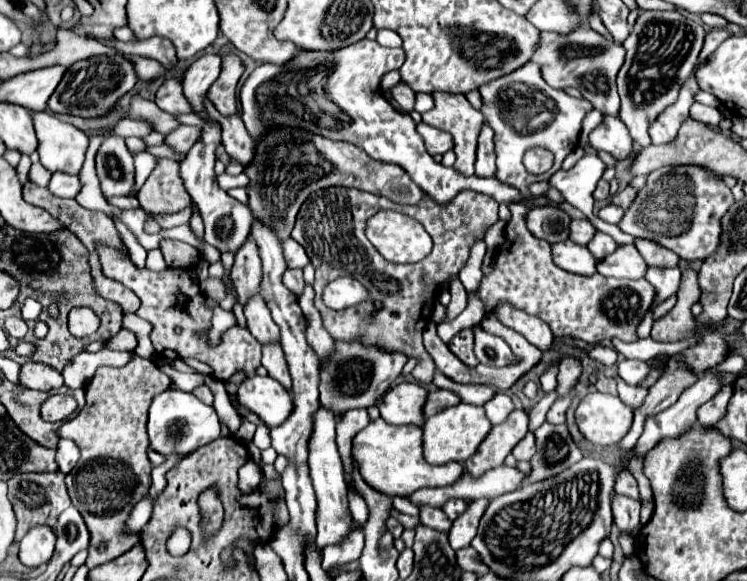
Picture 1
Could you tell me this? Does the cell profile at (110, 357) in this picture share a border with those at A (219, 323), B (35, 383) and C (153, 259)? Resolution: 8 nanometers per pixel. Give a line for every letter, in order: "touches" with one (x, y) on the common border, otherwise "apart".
A: apart
B: touches (62, 377)
C: apart

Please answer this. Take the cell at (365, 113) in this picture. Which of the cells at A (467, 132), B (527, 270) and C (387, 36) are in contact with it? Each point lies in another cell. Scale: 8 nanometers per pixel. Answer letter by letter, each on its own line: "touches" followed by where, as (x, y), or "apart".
A: touches (462, 173)
B: touches (518, 202)
C: touches (386, 46)

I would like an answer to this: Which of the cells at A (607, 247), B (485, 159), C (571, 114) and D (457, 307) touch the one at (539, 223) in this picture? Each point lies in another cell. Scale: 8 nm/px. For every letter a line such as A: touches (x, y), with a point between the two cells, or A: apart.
A: apart
B: apart
C: apart
D: apart

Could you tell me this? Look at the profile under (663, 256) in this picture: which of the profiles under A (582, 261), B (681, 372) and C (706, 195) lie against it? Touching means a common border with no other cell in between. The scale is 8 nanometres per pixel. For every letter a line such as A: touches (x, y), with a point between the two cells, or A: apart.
A: apart
B: apart
C: touches (660, 245)

